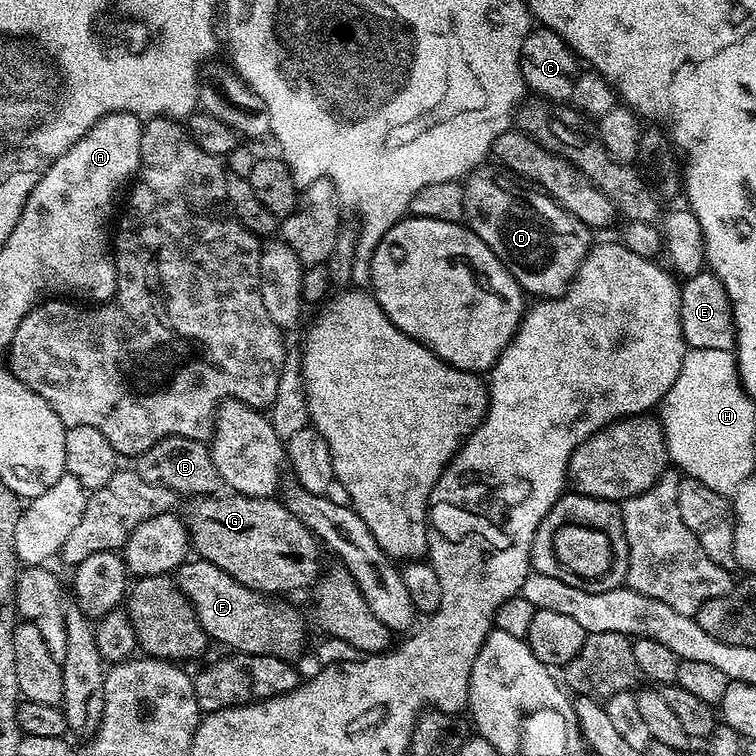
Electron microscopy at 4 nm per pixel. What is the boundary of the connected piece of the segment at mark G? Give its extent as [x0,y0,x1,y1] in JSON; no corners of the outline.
[186,494,320,594]

